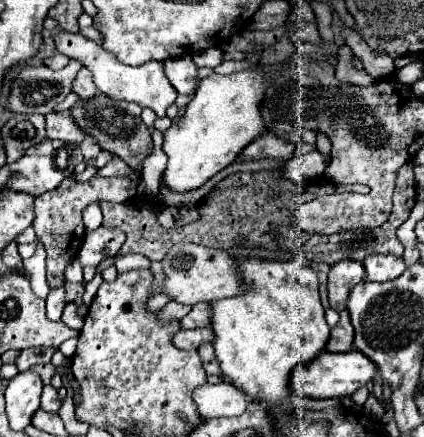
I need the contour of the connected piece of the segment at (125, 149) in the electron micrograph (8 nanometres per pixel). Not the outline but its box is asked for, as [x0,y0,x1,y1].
[70,94,152,166]

